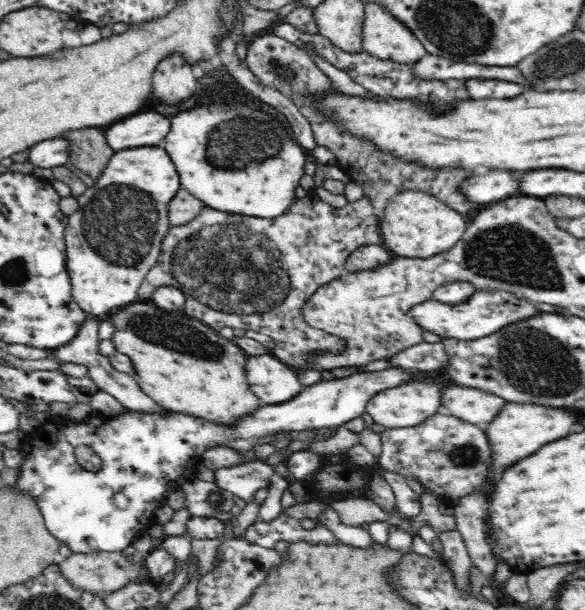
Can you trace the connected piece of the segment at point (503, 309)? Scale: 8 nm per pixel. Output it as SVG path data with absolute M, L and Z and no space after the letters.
M490 287L475 289L465 301L454 304L443 303L431 298L415 304L409 313L418 320L418 323L422 324L422 330L434 332L441 339L458 337L462 340L479 339L496 332L499 328L518 322L518 320L526 320L542 314L540 308L535 303L532 304L530 300L518 298L516 294L506 292L506 290L490 289Z

